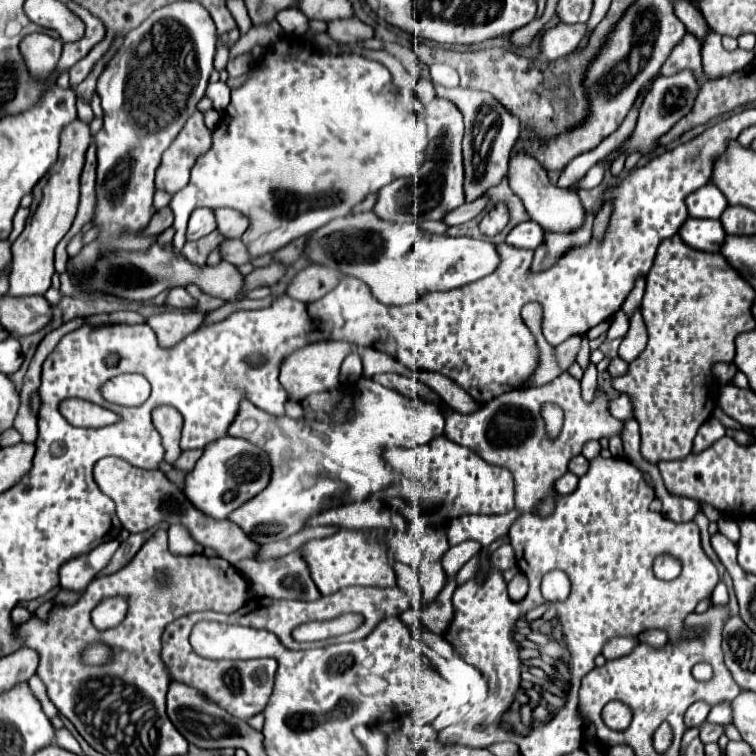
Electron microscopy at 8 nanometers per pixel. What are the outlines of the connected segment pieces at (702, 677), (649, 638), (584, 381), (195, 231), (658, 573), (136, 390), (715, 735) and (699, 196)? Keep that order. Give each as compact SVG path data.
M697 663L693 669L691 669L691 673L693 673L693 677L697 679L697 681L711 681L711 677L713 677L713 669L709 667L709 663Z
M649 629L649 631L639 635L639 641L649 643L651 647L661 647L661 645L665 645L669 641L669 637L667 637L665 629Z
M589 361L588 368L584 371L581 379L582 398L587 403L594 400L597 388L597 375L596 365Z
M195 209L195 211L191 213L189 227L187 227L187 241L201 239L201 237L209 235L209 233L215 231L215 229L217 229L215 211L213 211L213 209Z
M659 555L653 563L653 573L657 579L663 579L663 581L671 581L675 577L679 577L681 573L681 561L675 559L673 555Z
M137 373L119 375L101 387L103 399L115 405L141 405L149 391L149 382Z
M707 721L705 725L701 725L701 741L703 743L717 742L722 733L724 734L723 726L711 724Z
M707 183L701 189L693 191L685 199L685 205L687 205L689 217L703 217L703 219L719 219L727 207L725 195L721 195L721 191L713 187L713 183Z

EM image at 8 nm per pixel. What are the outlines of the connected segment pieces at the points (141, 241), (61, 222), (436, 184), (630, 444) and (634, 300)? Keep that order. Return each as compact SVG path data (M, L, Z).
M179 1L153 11L139 27L127 33L119 53L109 61L97 81L97 95L103 105L103 129L95 135L97 143L97 205L93 225L99 227L97 241L103 245L101 255L117 251L147 251L155 237L141 235L155 215L155 169L163 151L183 129L185 121L197 111L199 99L205 95L209 75L213 71L213 57L217 35L209 13L193 1Z
M81 119L71 121L69 127L65 125L65 131L61 131L59 159L55 161L51 171L47 171L45 179L41 179L33 187L33 203L29 207L31 215L25 223L25 231L11 245L13 263L11 263L11 275L9 275L9 283L11 283L9 295L13 297L43 295L51 287L51 275L55 273L53 251L55 251L55 245L69 231L77 213L79 175L85 163L85 151L89 147L89 141L91 141L89 125Z
M435 97L427 105L427 129L429 129L429 147L425 167L413 177L397 179L379 191L375 213L385 221L441 221L449 211L465 203L461 195L463 183L463 163L461 163L461 139L463 139L463 115L457 107L445 99Z
M625 419L623 421L621 439L623 439L623 449L625 449L625 459L631 461L641 471L647 471L651 475L651 479L655 483L655 493L657 493L657 497L661 497L667 489L663 485L659 469L653 467L651 463L645 463L645 459L641 459L641 453L639 453L639 423L635 419Z
M639 279L639 281L637 281L637 289L635 289L635 291L631 291L629 299L627 299L627 301L623 303L623 307L621 307L621 311L627 315L627 319L631 319L633 311L635 311L635 309L641 305L643 291L645 291L645 279Z

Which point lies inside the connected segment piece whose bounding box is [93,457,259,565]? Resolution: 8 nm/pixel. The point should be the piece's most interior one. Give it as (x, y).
(144, 498)

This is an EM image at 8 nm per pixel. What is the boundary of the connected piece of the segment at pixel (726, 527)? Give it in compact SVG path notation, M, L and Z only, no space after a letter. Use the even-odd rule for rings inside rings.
M722 517L718 522L718 531L734 543L738 543L741 534L739 525L728 517Z

